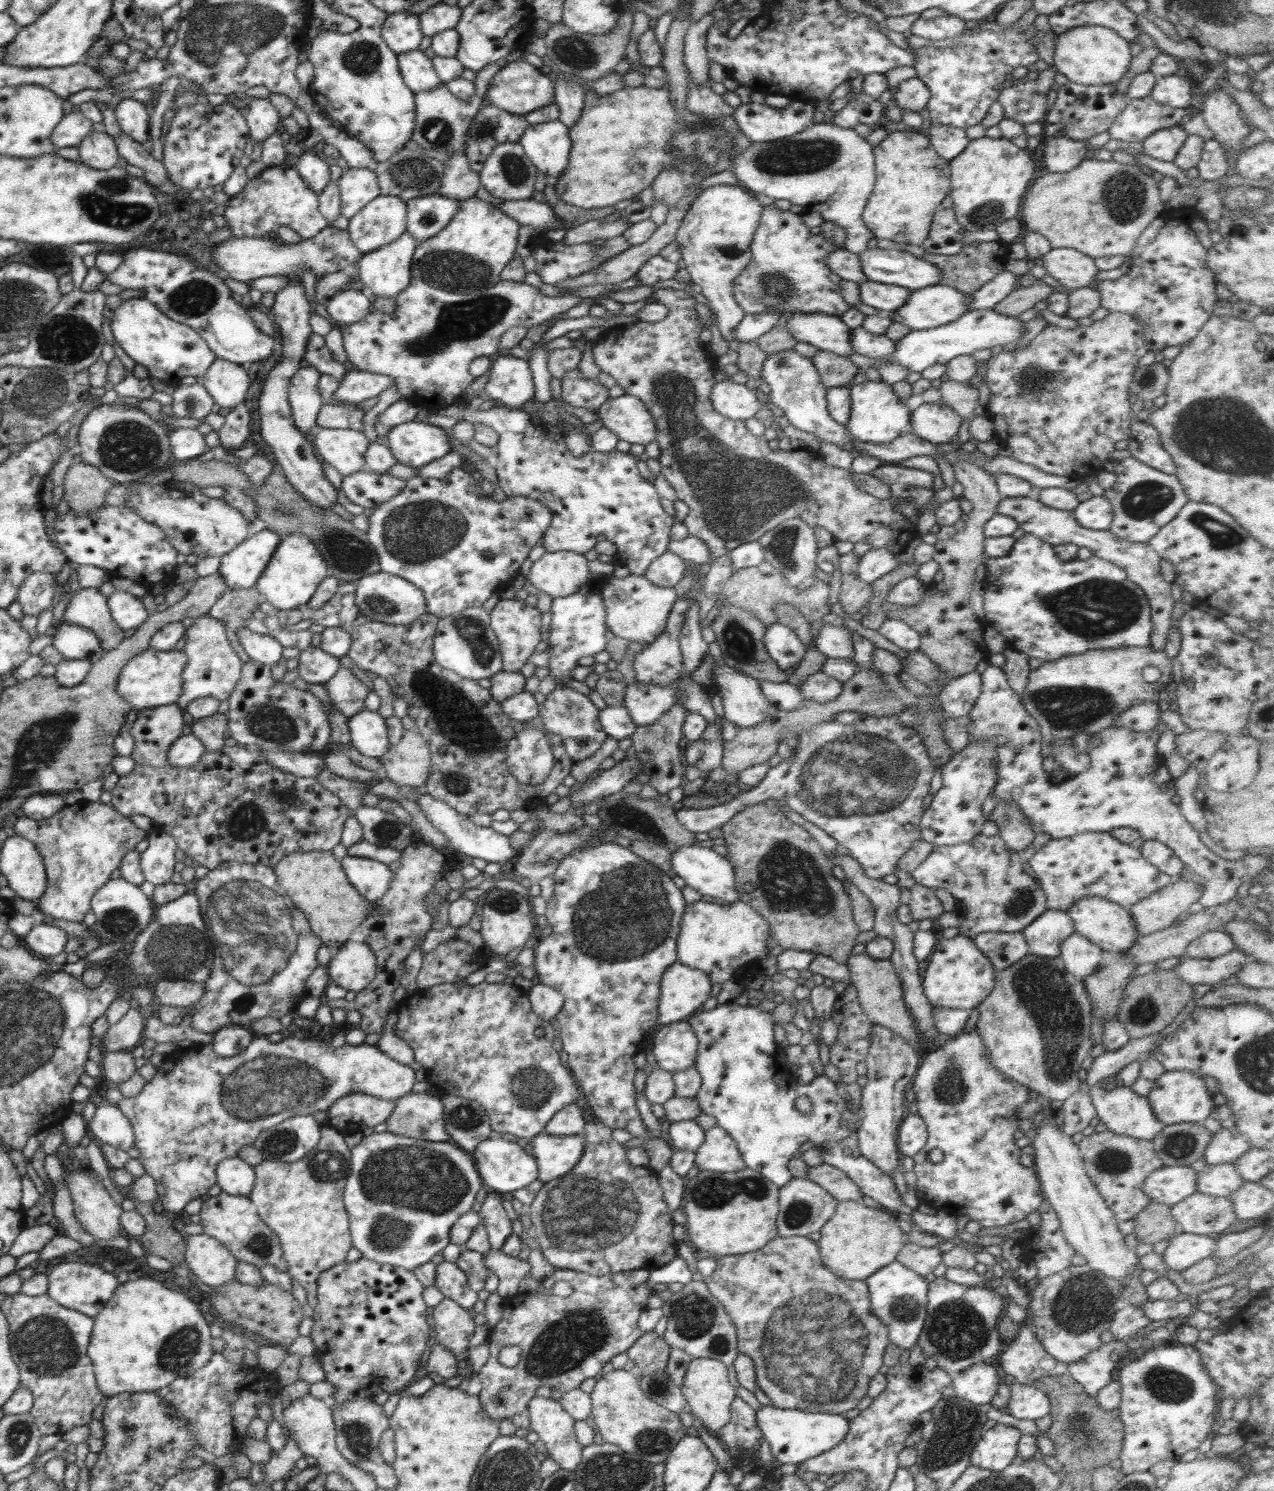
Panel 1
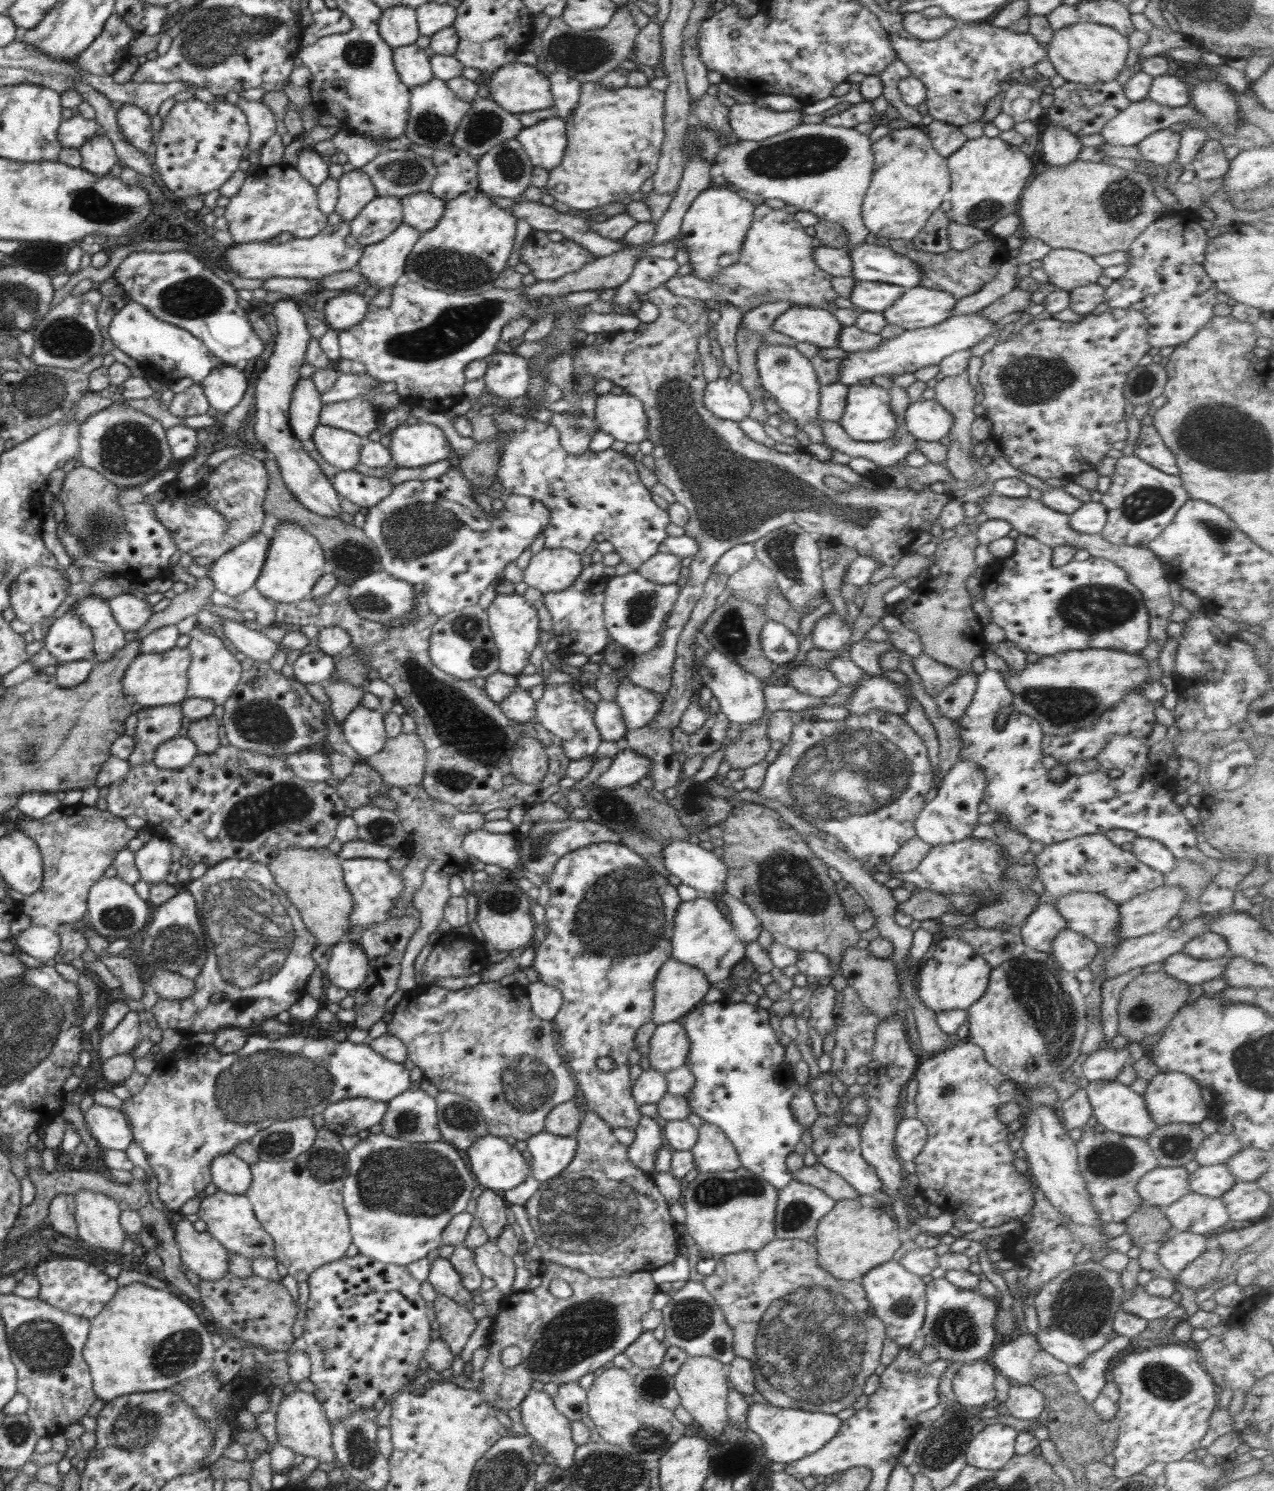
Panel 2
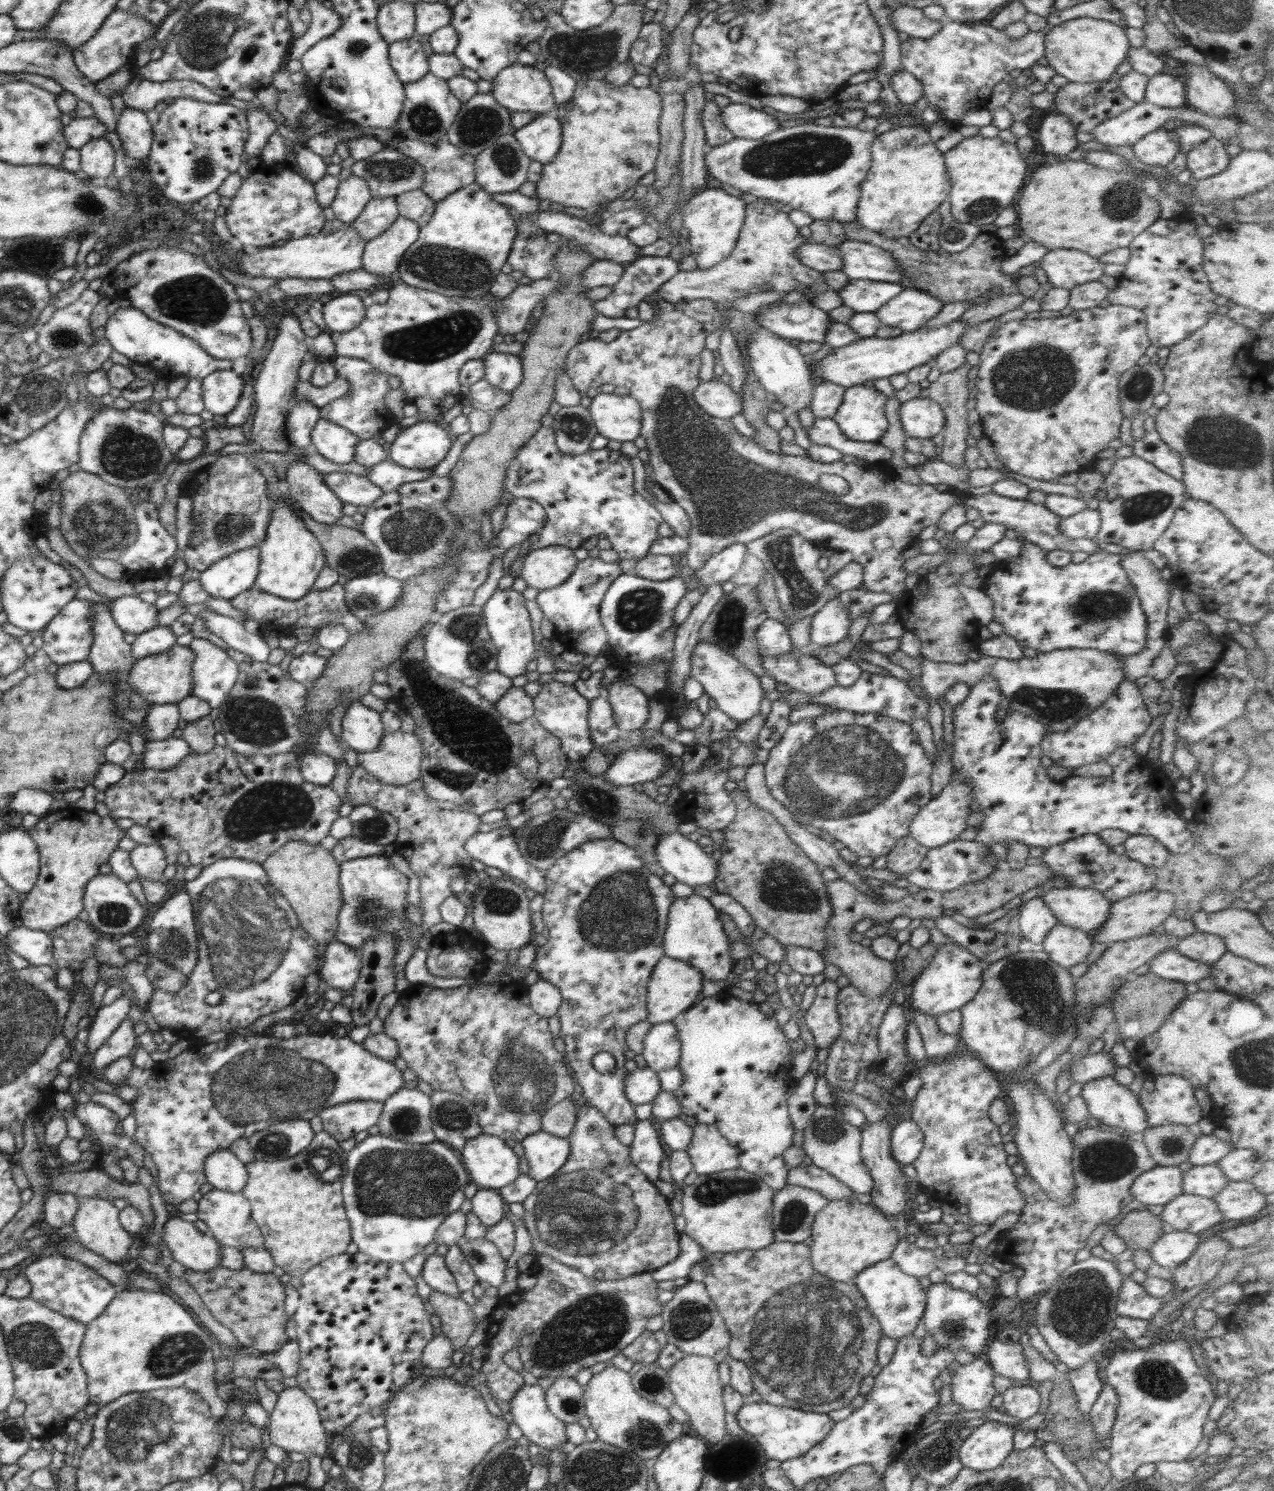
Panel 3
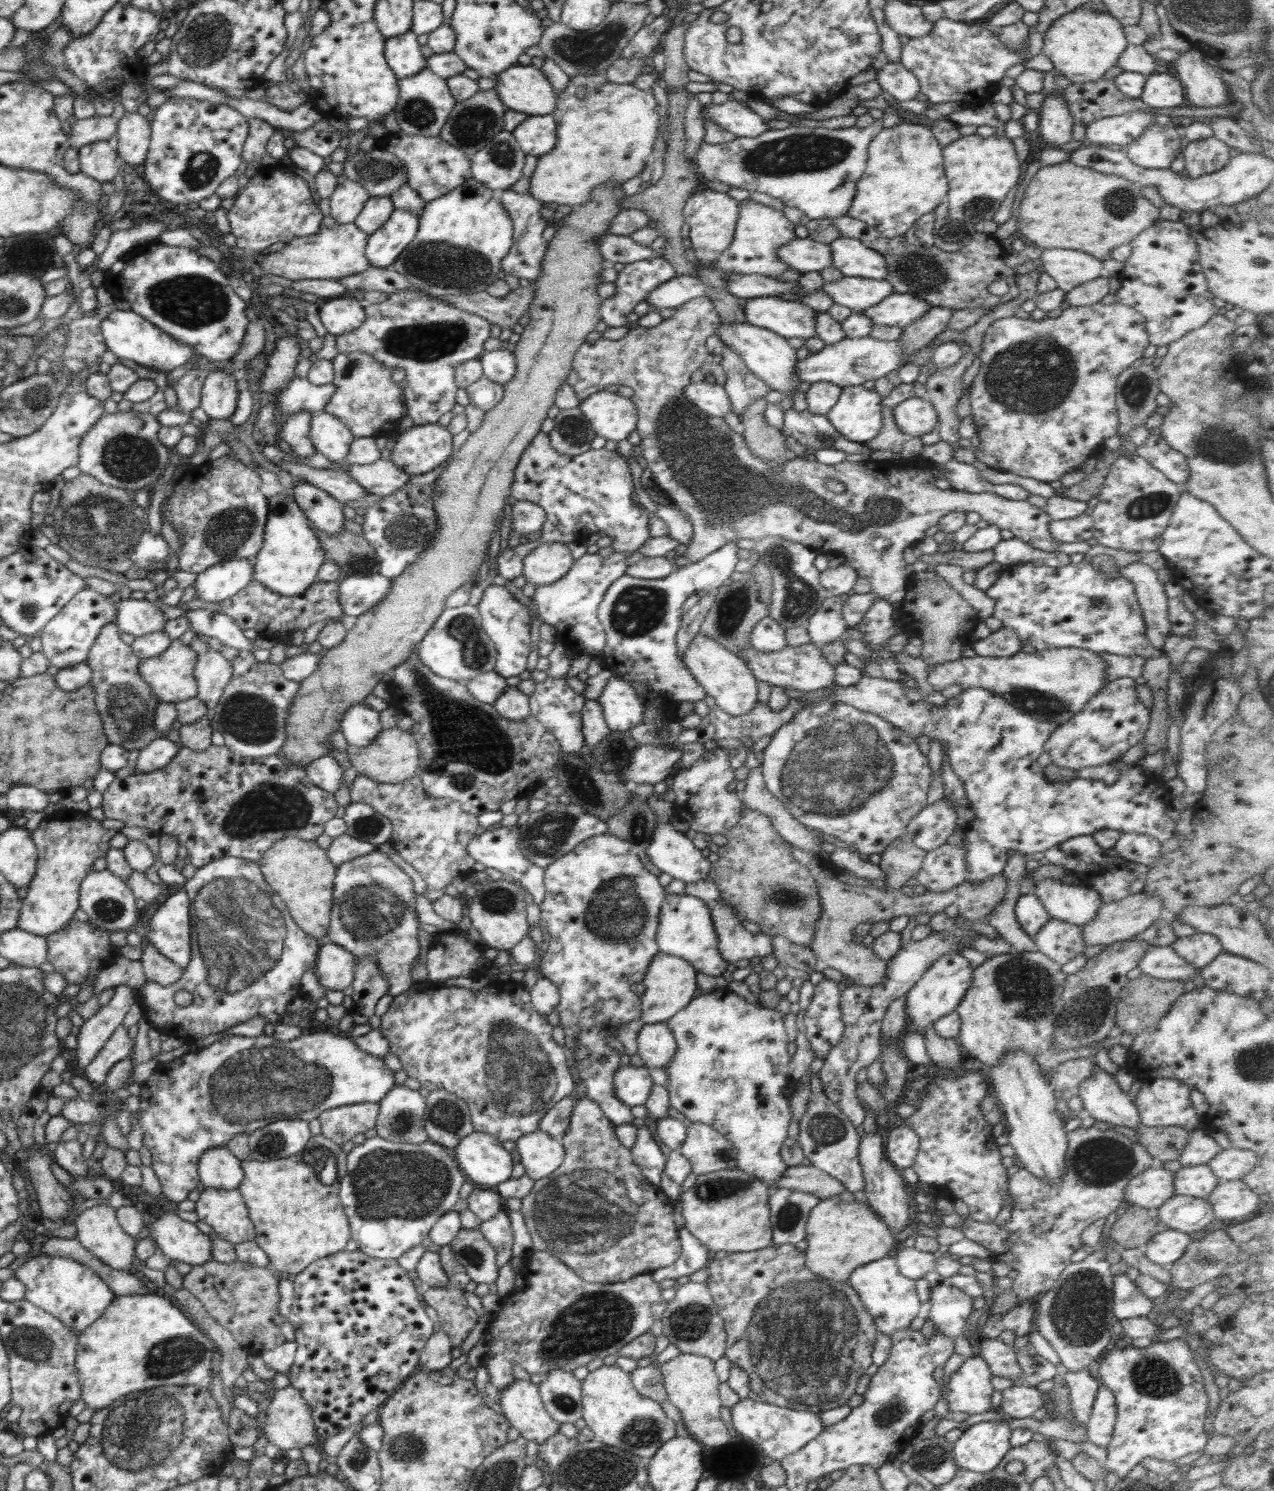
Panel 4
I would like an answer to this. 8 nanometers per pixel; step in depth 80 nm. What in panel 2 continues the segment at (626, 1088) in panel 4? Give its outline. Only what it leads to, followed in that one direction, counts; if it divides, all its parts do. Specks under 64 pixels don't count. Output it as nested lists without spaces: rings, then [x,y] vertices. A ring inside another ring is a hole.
[[[648,1069],[633,1082],[632,1097],[641,1105],[657,1104],[668,1093],[668,1081],[661,1071]]]

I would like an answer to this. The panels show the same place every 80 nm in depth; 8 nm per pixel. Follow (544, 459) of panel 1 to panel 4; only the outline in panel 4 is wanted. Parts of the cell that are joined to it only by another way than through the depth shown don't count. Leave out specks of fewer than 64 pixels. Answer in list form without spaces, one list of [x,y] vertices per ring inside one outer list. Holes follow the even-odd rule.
[[[539,432],[524,450],[514,471],[514,482],[511,495],[516,500],[527,500],[541,506],[546,513],[546,522],[541,528],[539,539],[532,542],[534,546],[543,542],[584,542],[591,534],[600,533],[613,538],[612,547],[616,552],[634,554],[644,544],[649,533],[649,518],[654,514],[648,513],[642,505],[632,503],[632,474],[628,467],[627,458],[618,451],[610,451],[604,447],[588,449],[579,455],[566,455],[556,452],[550,444],[549,434]]]

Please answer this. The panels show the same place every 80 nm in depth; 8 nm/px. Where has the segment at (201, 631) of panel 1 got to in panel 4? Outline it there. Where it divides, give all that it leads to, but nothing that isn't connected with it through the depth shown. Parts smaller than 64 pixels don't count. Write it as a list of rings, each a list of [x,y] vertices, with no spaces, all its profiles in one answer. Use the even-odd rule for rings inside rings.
[[[194,637],[189,645],[198,654],[194,666],[194,678],[197,683],[197,697],[208,709],[214,709],[221,699],[224,689],[234,678],[230,661],[222,656],[222,652],[213,650],[206,642]]]

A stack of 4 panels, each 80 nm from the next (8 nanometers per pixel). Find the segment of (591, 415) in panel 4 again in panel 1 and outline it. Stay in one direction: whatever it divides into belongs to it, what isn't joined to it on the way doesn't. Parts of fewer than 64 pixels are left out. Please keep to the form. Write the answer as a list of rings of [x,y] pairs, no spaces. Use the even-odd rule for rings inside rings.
[[[624,393],[618,398],[608,398],[597,415],[603,426],[609,428],[619,440],[630,444],[654,442],[657,428],[654,418],[646,406],[634,396]]]

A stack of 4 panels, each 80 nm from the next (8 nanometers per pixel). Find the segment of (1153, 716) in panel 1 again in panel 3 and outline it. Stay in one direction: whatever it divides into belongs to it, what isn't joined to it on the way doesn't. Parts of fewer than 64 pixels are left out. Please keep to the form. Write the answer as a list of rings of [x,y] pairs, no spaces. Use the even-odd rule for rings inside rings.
[[[1124,680],[1112,696],[1103,700],[1085,719],[1068,727],[1066,732],[1052,732],[1041,743],[1041,753],[1051,758],[1058,766],[1076,769],[1086,764],[1110,761],[1120,745],[1134,745],[1146,732],[1152,716],[1144,704],[1143,694],[1130,682]]]

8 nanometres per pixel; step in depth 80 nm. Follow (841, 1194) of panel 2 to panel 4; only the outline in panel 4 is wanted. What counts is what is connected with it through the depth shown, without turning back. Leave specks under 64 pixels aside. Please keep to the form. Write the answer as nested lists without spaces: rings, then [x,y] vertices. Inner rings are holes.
[[[811,1165],[786,1167],[784,1175],[775,1182],[775,1186],[809,1192],[822,1199],[845,1191],[845,1186],[839,1180]]]

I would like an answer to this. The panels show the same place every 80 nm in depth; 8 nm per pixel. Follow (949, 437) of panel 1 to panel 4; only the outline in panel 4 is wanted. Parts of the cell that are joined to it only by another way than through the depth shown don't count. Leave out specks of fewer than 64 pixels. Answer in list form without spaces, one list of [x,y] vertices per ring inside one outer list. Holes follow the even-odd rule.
[[[908,398],[900,402],[892,412],[895,423],[902,432],[920,437],[932,432],[937,426],[938,417],[934,405],[920,398]]]

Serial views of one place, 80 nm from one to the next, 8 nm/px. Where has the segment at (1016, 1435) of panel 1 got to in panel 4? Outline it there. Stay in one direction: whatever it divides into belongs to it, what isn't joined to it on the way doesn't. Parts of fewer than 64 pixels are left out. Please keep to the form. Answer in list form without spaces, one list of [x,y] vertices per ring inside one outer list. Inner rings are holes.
[[[990,1420],[971,1425],[953,1442],[954,1462],[958,1468],[972,1472],[990,1472],[1012,1448],[1010,1437],[1007,1421]]]

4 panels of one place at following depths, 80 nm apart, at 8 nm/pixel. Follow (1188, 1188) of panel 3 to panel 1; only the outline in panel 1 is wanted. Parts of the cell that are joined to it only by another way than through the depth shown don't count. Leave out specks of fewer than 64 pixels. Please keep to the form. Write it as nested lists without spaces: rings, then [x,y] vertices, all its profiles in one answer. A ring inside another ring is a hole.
[[[1233,1163],[1207,1165],[1197,1172],[1196,1188],[1202,1194],[1229,1197],[1244,1181]]]

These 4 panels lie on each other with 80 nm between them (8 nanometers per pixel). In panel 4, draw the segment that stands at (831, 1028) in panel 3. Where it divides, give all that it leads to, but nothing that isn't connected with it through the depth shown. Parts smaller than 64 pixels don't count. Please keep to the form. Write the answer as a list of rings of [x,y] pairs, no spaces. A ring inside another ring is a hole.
[[[824,978],[815,985],[812,1001],[805,1010],[805,1037],[815,1059],[824,1059],[842,1038],[844,1025],[841,1019],[840,995],[838,983]]]

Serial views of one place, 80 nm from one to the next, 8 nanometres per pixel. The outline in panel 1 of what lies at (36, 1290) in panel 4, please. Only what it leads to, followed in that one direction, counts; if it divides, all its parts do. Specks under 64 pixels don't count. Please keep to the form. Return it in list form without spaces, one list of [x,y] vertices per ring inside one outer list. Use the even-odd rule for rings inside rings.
[[[63,1262],[51,1265],[47,1268],[49,1285],[45,1292],[52,1300],[60,1306],[81,1312],[90,1318],[94,1318],[114,1294],[119,1285],[115,1272],[104,1271],[102,1267],[90,1263]]]

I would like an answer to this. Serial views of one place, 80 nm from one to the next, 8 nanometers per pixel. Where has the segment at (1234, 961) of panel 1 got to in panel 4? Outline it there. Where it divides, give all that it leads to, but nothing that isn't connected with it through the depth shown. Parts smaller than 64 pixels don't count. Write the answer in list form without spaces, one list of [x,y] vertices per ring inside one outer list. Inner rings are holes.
[[[1152,945],[1146,949],[1137,966],[1142,973],[1162,980],[1192,980],[1200,970],[1186,962],[1185,958],[1178,956],[1171,945]]]

